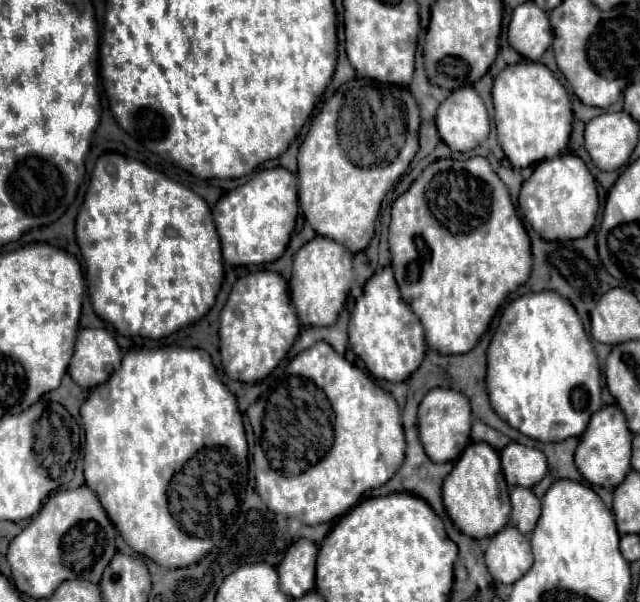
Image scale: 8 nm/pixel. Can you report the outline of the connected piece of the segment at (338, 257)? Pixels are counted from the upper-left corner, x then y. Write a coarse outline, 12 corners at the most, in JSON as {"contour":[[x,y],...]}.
{"contour":[[315,236],[293,258],[292,303],[305,326],[333,326],[353,254]]}

